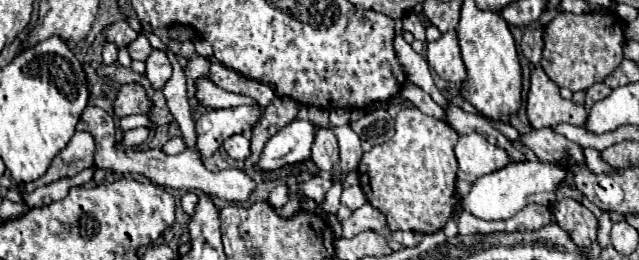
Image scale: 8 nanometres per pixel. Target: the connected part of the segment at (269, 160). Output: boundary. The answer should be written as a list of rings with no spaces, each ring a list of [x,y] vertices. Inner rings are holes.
[[[294,120],[266,142],[254,168],[260,172],[270,172],[286,164],[302,162],[310,158],[312,142],[314,142],[314,124],[308,120]]]

